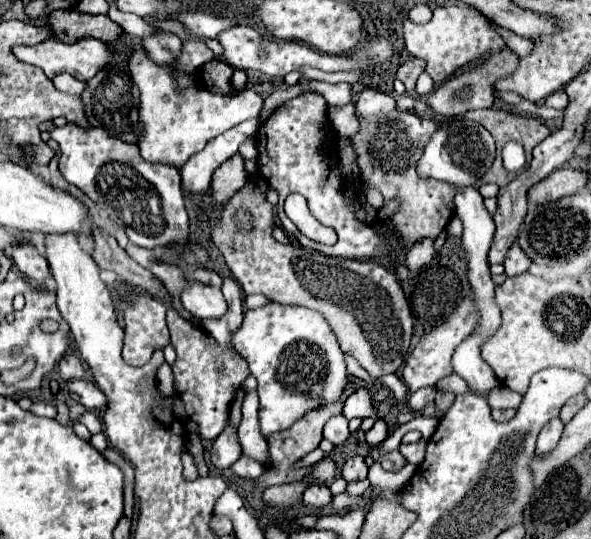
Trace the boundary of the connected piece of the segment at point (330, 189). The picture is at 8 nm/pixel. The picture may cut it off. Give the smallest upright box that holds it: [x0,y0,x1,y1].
[256,94,386,260]

